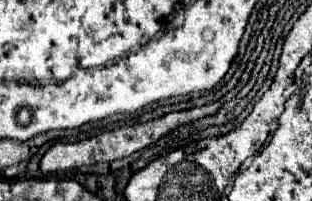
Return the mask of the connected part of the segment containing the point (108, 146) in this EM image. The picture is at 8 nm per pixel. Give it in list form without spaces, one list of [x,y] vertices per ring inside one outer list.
[[[210,103],[210,105],[208,105],[208,113],[198,111],[198,109],[194,109],[194,111],[178,111],[178,113],[168,113],[168,115],[164,115],[164,117],[160,117],[160,119],[154,119],[154,121],[148,121],[148,123],[142,123],[142,125],[120,127],[120,129],[114,129],[114,131],[108,131],[108,133],[100,133],[98,137],[92,137],[92,139],[86,139],[86,141],[78,141],[78,143],[56,143],[56,145],[52,145],[52,147],[44,153],[44,157],[40,159],[40,171],[42,171],[42,173],[68,171],[68,169],[82,167],[82,165],[94,165],[94,163],[102,163],[102,161],[116,161],[116,159],[128,157],[128,155],[132,155],[134,151],[156,143],[162,135],[170,133],[170,131],[176,129],[178,125],[196,121],[196,119],[202,117],[202,115],[214,115],[216,111],[218,111],[218,109],[216,109],[216,103]]]

